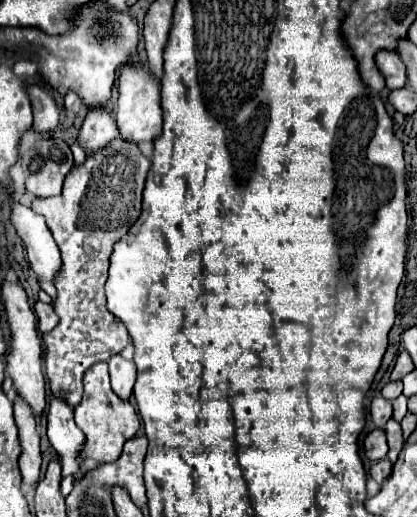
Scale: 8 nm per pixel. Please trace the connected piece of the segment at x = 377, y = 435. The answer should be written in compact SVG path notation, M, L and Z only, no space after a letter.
M373 430L365 436L365 442L363 442L363 448L365 448L365 456L371 460L371 462L379 462L387 456L387 442L385 442L385 432L383 430Z

